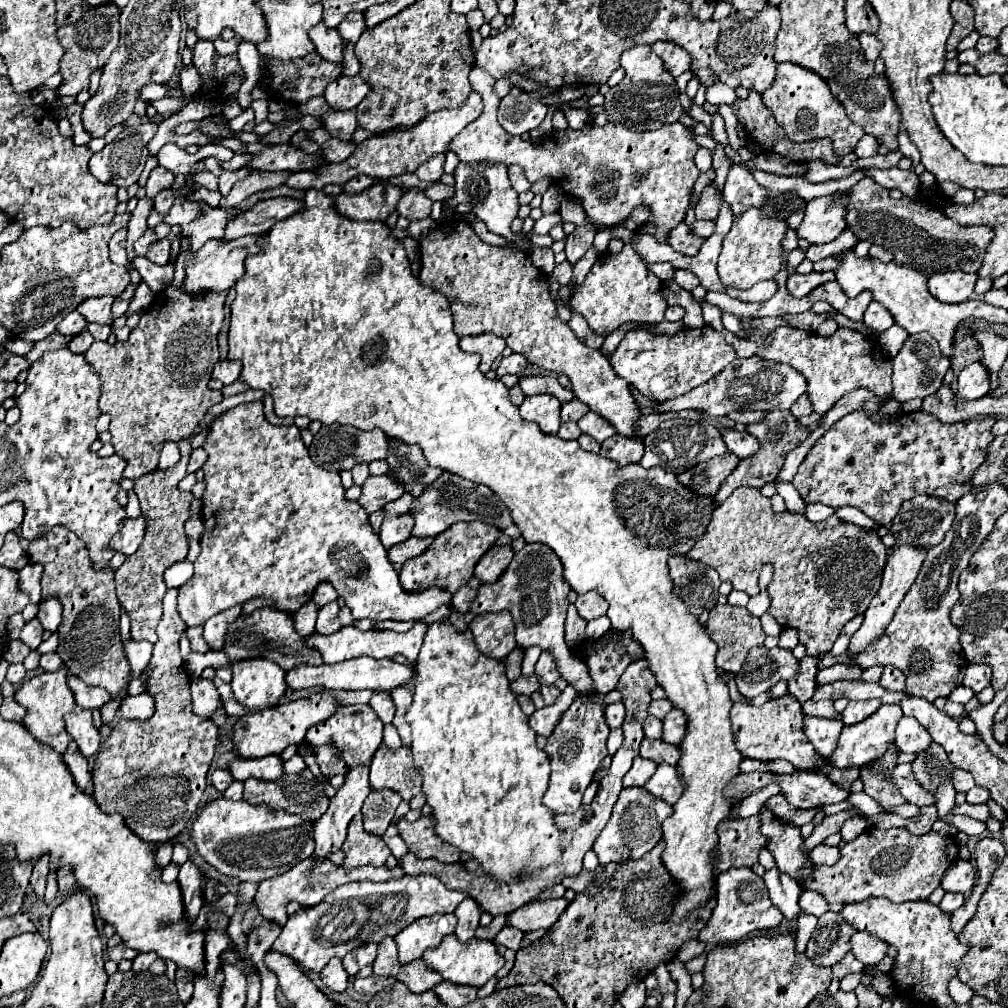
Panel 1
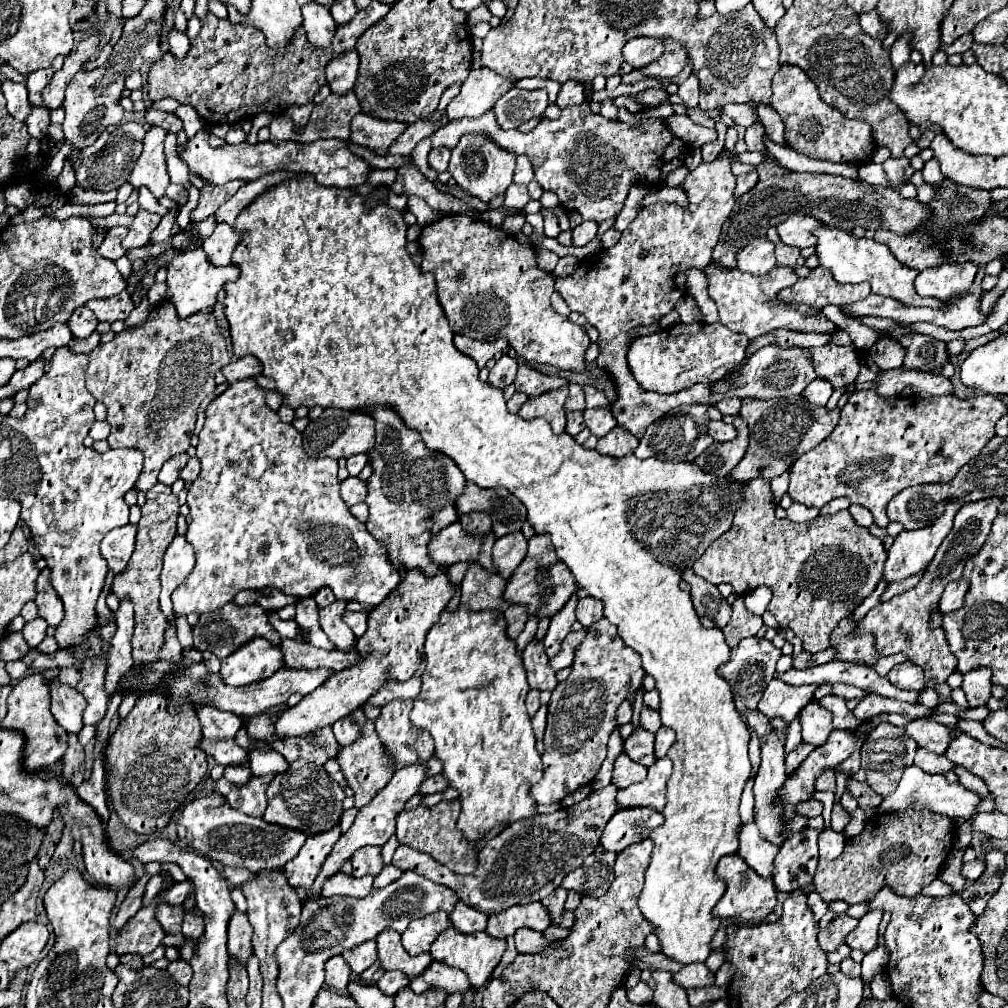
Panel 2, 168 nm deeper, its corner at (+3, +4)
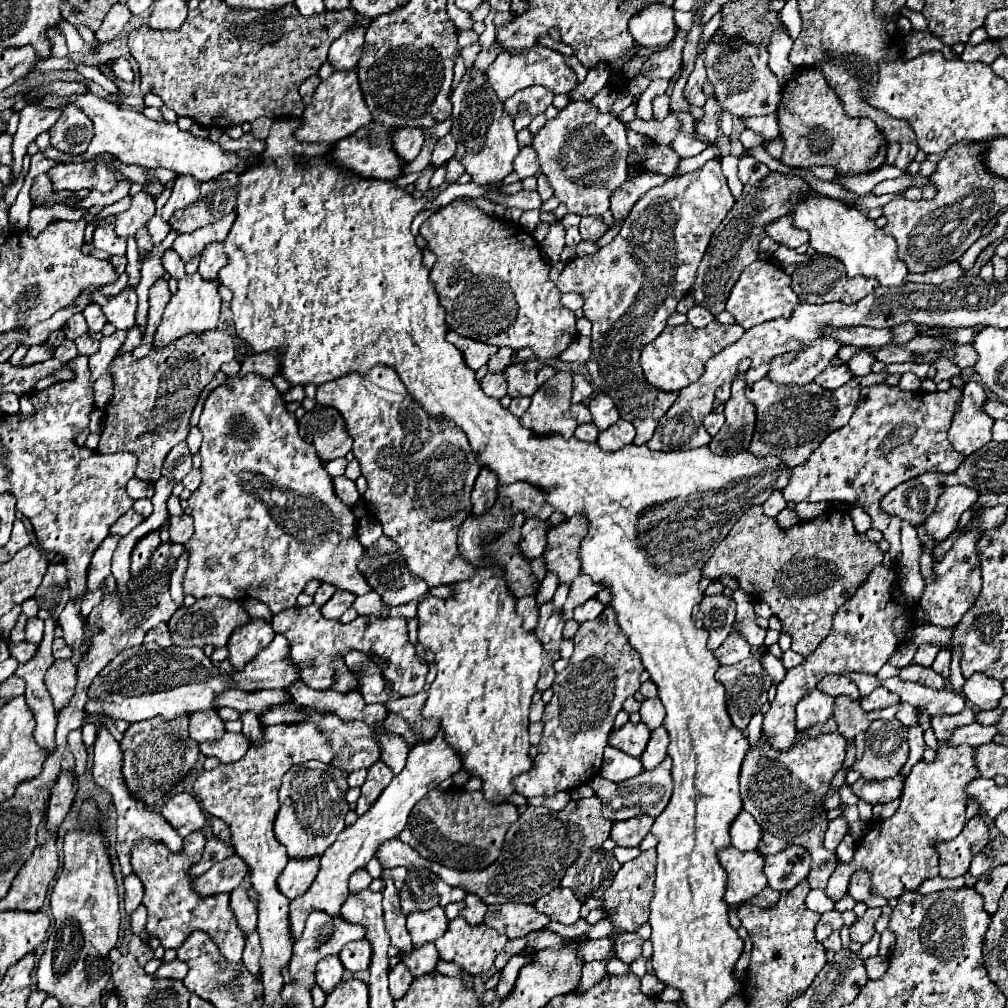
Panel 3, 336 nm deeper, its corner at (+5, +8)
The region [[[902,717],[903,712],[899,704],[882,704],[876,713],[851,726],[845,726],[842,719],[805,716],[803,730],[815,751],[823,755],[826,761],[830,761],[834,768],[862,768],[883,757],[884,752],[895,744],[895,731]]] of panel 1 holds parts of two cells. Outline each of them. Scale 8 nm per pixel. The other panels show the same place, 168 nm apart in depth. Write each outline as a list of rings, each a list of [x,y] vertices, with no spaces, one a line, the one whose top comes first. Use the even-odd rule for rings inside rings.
[[[882,704],[880,709],[856,725],[845,726],[838,738],[836,750],[832,752],[826,761],[830,761],[834,768],[868,766],[876,759],[883,757],[884,752],[895,744],[895,731],[898,722],[903,717],[899,704]]]
[[[805,716],[803,730],[815,751],[826,759],[836,750],[838,738],[845,727],[843,720]]]

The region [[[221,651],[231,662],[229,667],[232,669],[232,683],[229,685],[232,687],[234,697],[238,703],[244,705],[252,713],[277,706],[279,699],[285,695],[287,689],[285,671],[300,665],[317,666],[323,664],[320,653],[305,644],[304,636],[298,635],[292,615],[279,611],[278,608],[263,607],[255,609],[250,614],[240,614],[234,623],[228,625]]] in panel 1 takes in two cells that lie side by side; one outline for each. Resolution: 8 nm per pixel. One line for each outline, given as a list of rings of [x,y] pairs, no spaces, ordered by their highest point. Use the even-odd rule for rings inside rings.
[[[263,607],[250,614],[240,614],[234,623],[228,625],[221,651],[230,662],[264,658],[280,665],[285,671],[300,665],[323,664],[320,653],[305,644],[304,636],[298,635],[292,615],[278,608]]]
[[[243,659],[231,662],[229,667],[234,697],[252,713],[277,706],[286,693],[286,672],[269,659]]]

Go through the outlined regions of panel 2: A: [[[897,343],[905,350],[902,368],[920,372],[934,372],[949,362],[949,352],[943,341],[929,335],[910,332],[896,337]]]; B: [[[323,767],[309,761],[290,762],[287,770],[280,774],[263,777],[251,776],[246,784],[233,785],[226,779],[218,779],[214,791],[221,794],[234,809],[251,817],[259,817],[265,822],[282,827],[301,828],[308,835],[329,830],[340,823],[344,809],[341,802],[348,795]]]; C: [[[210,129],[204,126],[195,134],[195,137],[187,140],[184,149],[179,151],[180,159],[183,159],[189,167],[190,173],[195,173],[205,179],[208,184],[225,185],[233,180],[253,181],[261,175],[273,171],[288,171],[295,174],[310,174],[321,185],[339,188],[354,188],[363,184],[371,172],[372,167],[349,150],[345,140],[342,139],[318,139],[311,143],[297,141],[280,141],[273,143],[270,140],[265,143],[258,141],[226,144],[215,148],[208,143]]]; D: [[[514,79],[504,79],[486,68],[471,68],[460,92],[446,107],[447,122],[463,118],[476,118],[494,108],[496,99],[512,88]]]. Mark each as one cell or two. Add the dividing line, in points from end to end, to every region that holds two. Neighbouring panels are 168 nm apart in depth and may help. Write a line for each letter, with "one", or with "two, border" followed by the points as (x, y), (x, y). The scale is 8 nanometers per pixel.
A: one
B: two, border (275, 774), (265, 785), (266, 802), (262, 817)
C: one
D: one

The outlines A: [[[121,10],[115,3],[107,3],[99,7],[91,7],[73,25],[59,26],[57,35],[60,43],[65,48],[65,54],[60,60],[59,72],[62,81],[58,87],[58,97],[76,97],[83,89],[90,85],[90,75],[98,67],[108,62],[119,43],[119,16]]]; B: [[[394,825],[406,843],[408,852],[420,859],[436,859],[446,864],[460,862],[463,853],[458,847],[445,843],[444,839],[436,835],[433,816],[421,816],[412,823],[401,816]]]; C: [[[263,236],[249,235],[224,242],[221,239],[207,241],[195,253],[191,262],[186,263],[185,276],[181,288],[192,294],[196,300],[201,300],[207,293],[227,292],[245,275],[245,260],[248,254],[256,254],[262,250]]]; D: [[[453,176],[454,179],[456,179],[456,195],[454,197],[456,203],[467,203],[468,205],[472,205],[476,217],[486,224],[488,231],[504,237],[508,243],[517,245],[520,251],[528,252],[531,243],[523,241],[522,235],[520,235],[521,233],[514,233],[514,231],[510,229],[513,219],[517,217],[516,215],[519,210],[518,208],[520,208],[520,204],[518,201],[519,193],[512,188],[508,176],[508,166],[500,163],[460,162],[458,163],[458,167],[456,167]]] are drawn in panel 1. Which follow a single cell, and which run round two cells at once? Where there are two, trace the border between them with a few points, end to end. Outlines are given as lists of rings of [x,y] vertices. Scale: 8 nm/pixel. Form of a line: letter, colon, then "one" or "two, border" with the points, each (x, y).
A: one
B: one
C: one
D: one

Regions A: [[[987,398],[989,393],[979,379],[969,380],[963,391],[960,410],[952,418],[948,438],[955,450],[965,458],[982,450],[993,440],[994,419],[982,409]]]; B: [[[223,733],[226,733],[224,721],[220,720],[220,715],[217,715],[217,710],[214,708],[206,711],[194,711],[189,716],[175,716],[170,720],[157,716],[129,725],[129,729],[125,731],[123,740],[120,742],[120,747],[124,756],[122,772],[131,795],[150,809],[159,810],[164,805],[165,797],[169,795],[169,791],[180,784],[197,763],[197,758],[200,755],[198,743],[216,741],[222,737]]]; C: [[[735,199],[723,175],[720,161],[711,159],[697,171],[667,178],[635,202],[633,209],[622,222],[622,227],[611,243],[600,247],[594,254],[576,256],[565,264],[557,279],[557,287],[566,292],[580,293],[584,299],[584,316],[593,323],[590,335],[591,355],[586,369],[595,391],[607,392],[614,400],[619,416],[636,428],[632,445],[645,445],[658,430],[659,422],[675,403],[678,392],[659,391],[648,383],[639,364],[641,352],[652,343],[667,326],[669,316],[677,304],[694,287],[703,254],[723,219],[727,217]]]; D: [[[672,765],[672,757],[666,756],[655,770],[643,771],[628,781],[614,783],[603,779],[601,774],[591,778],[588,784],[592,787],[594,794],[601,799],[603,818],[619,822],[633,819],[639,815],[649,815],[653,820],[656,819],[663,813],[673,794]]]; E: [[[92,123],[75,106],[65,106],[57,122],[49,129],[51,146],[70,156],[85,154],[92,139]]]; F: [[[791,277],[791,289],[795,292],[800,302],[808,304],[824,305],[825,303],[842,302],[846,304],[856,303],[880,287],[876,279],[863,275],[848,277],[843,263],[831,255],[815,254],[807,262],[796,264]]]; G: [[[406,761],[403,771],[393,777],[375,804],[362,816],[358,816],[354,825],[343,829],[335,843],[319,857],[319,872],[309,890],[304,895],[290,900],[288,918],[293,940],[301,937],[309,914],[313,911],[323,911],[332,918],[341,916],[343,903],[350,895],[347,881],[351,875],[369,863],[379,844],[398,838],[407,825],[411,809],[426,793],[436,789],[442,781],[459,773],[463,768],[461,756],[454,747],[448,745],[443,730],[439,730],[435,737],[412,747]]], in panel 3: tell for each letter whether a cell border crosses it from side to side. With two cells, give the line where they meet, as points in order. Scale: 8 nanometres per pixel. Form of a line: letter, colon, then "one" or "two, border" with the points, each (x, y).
A: one
B: two, border (189, 716), (187, 733), (197, 743)
C: one
D: one
E: one
F: one
G: one

